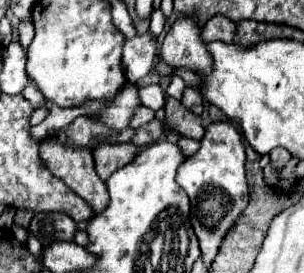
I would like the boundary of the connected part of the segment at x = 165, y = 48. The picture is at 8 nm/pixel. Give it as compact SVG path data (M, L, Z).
M181 17L173 23L159 49L159 59L171 69L189 67L207 73L211 57L207 45L201 41L201 27L195 17Z

